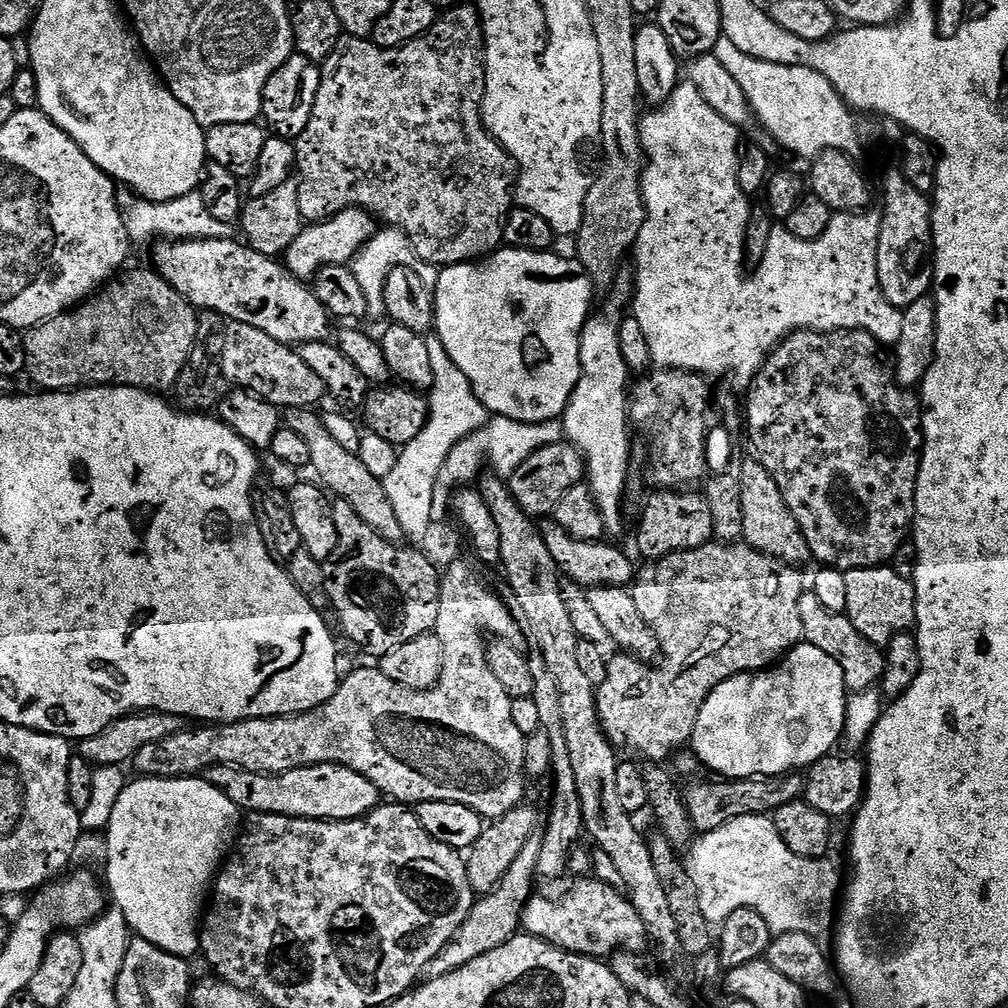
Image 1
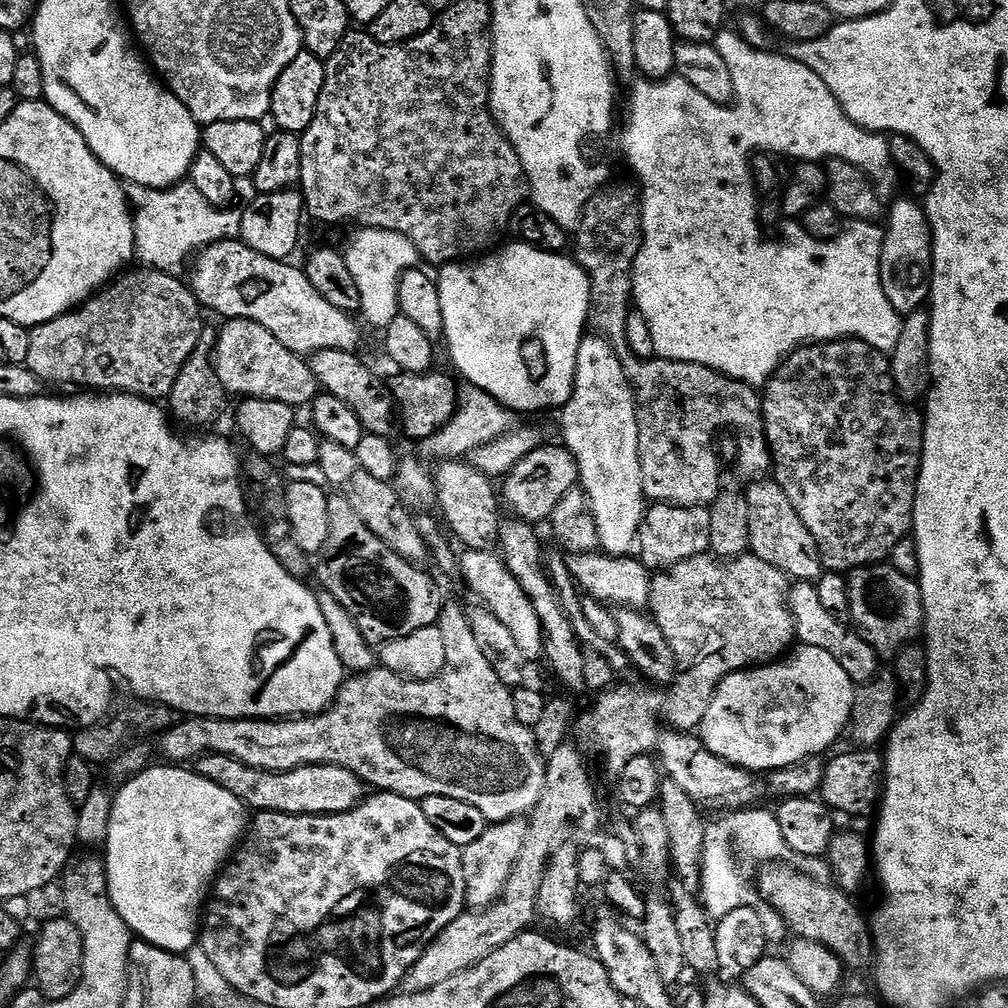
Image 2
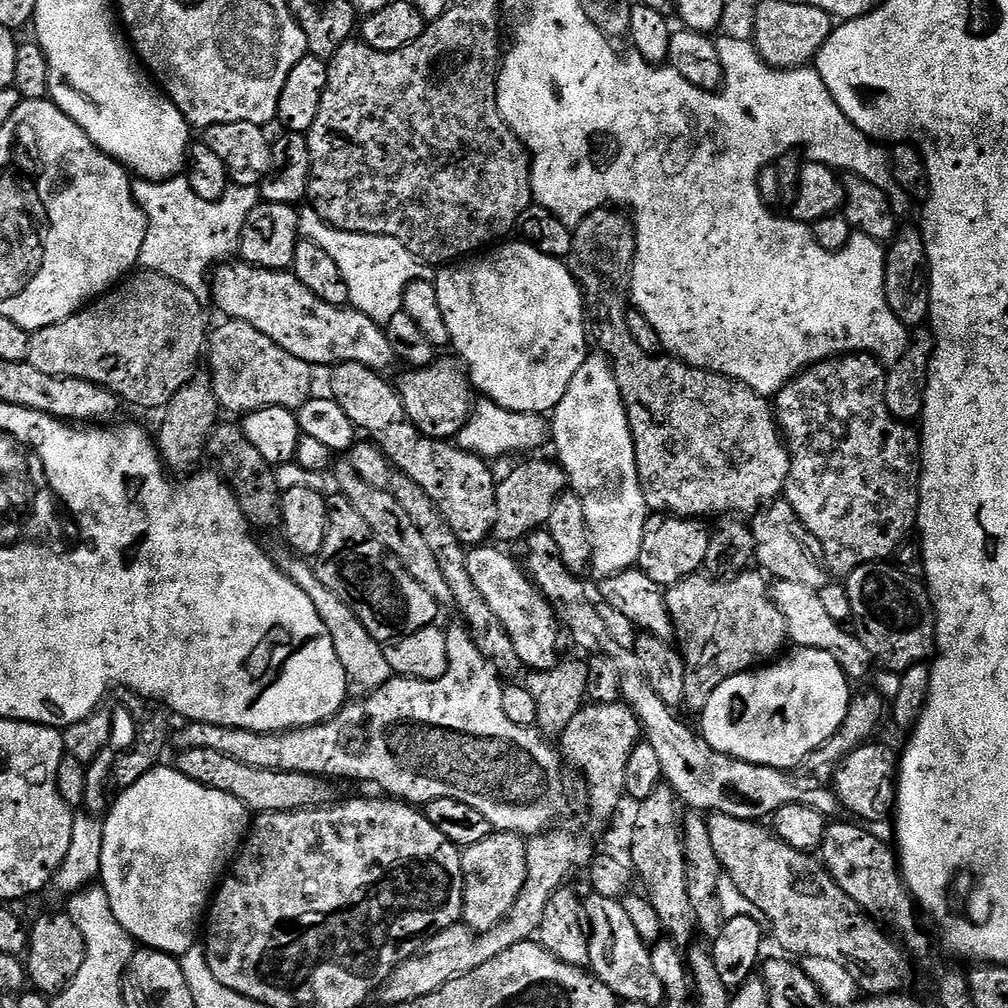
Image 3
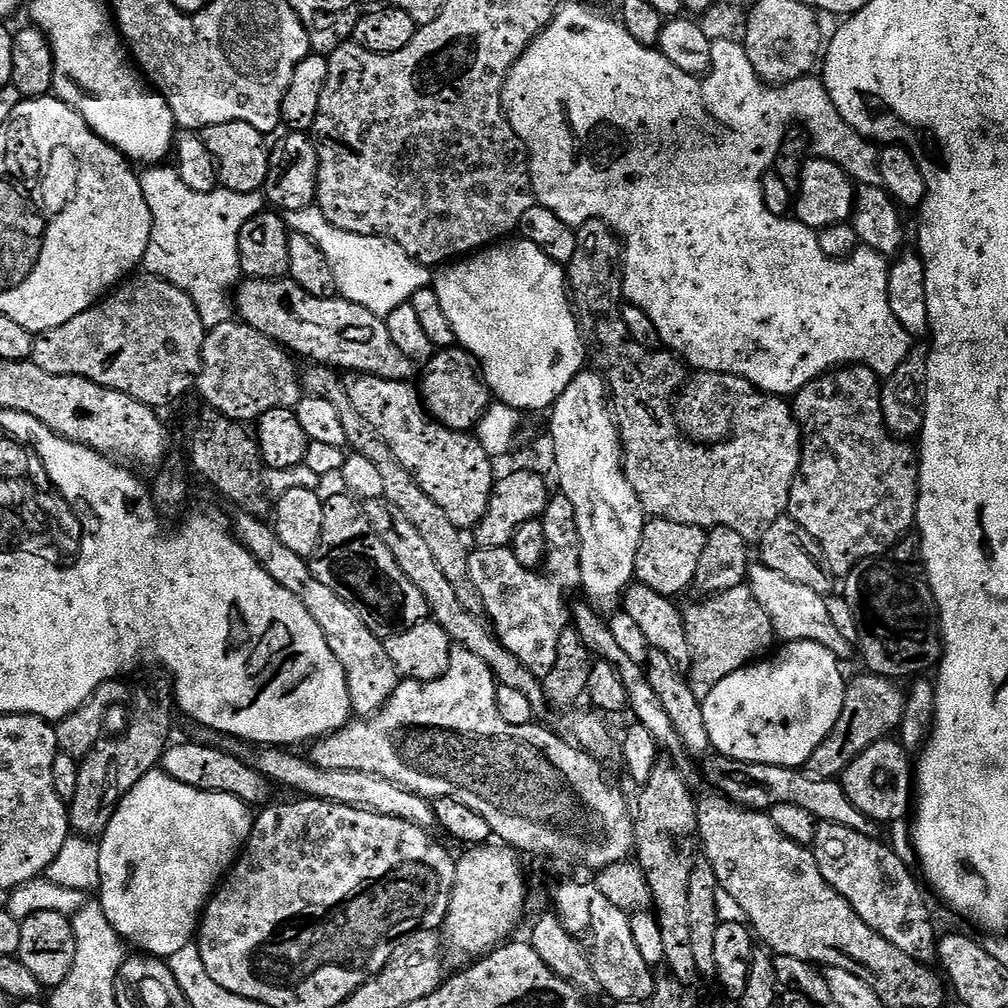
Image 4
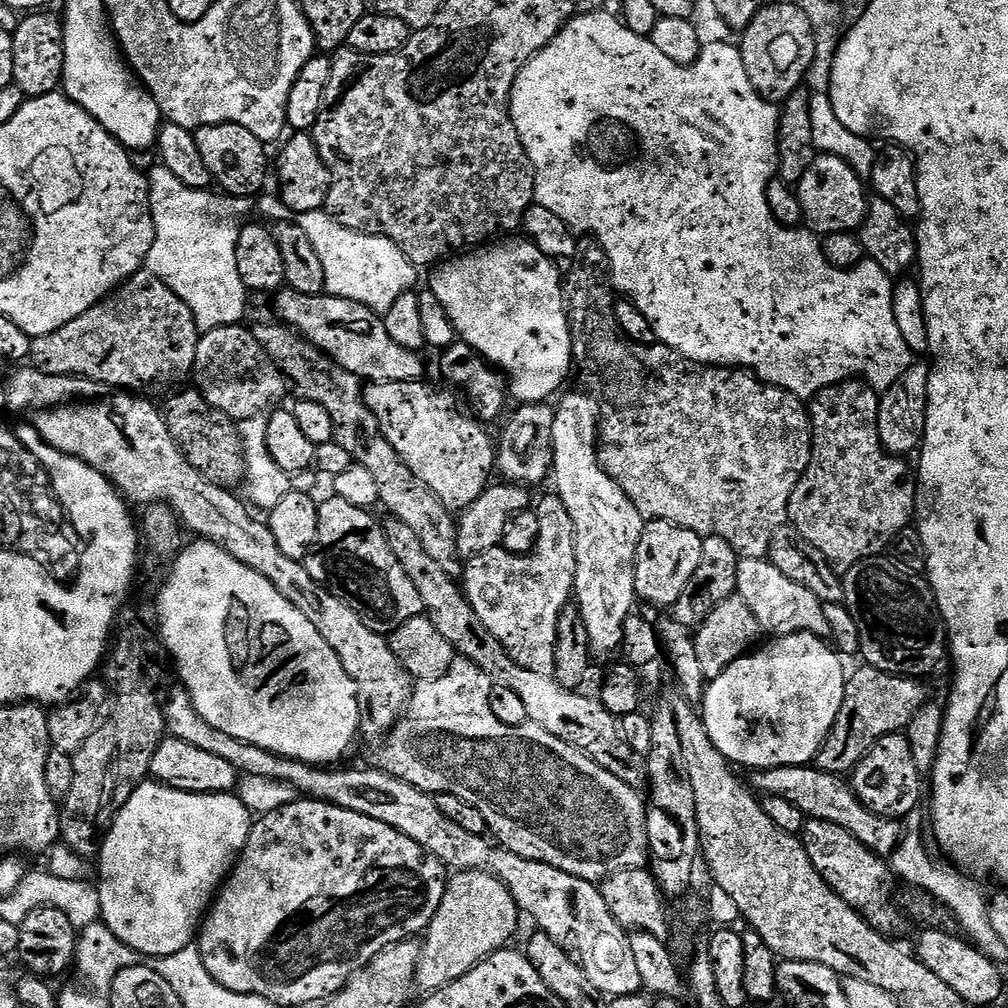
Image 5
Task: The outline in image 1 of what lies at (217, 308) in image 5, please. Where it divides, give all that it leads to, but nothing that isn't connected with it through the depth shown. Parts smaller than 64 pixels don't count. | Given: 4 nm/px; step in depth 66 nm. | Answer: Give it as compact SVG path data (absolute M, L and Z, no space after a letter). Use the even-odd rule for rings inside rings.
M120 188L116 192L116 205L122 214L123 226L126 228L129 241L144 242L152 238L158 239L225 239L231 235L231 227L211 217L202 201L199 191L183 195L182 198L170 199L164 203L156 203L137 195L131 189Z

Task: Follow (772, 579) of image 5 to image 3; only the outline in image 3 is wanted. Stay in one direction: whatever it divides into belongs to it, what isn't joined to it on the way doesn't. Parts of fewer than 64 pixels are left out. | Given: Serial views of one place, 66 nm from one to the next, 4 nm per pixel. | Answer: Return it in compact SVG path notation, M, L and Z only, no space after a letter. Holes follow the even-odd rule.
M776 580L770 588L770 599L778 606L782 618L788 627L789 641L796 648L813 648L814 650L826 650L838 666L848 675L849 681L857 682L874 668L871 654L862 646L862 642L845 625L834 622L830 614L822 607L819 591L810 586L801 586L799 582L786 582Z

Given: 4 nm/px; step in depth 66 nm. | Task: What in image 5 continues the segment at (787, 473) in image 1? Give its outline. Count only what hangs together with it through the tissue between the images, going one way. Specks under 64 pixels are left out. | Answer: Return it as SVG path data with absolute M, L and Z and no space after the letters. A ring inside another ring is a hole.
M853 378L844 381L842 384L835 384L823 390L815 396L810 404L810 415L812 418L812 457L802 474L802 478L794 486L794 494L790 494L790 506L788 507L788 524L810 542L810 546L818 546L822 550L822 558L830 562L830 566L838 574L846 573L850 566L862 562L871 556L878 556L889 551L892 539L896 537L903 528L909 527L913 523L916 515L916 482L914 472L908 469L909 461L899 456L892 456L884 450L880 435L878 434L878 410L880 409L880 396L865 384L863 379Z

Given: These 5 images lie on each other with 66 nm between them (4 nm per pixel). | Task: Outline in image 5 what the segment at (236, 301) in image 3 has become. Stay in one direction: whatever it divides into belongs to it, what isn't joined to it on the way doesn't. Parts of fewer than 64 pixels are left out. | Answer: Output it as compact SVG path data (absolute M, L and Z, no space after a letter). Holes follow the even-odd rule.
M287 286L279 289L275 293L274 299L276 299L275 319L279 323L287 324L295 332L299 332L317 350L327 354L334 363L345 368L350 374L359 376L361 381L381 384L382 382L410 382L411 380L425 379L424 364L420 361L421 353L411 352L398 346L398 342L394 342L394 338L390 338L390 334L386 334L386 326L381 313L372 312L366 306L362 306L358 302L350 302L346 298L327 294L322 296L298 294L293 288Z

